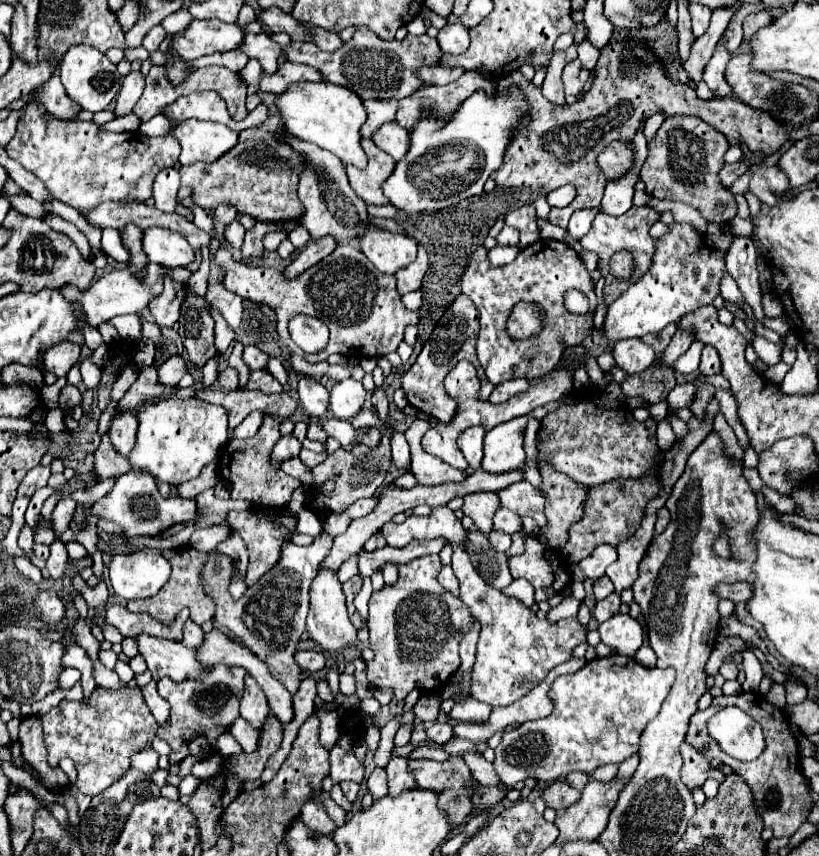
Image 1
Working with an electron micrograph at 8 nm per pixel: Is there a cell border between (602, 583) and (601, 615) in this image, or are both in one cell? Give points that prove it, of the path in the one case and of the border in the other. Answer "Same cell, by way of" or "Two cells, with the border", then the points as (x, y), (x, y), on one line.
Two cells, with the border (597, 601), (606, 599), (607, 597), (609, 597), (609, 595), (611, 595), (611, 593), (614, 592)

